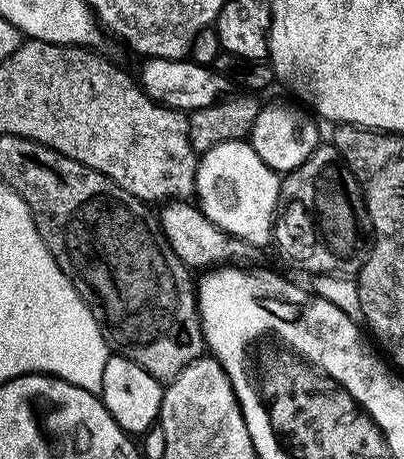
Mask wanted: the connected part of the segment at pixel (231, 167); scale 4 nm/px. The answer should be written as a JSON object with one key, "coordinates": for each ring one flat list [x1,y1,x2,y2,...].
{"coordinates":[[219,142,219,146,200,153,195,200,201,213,211,218,211,222,228,236,254,246,268,245,273,234,273,221,279,211,281,182,282,177,259,158,249,142]]}

